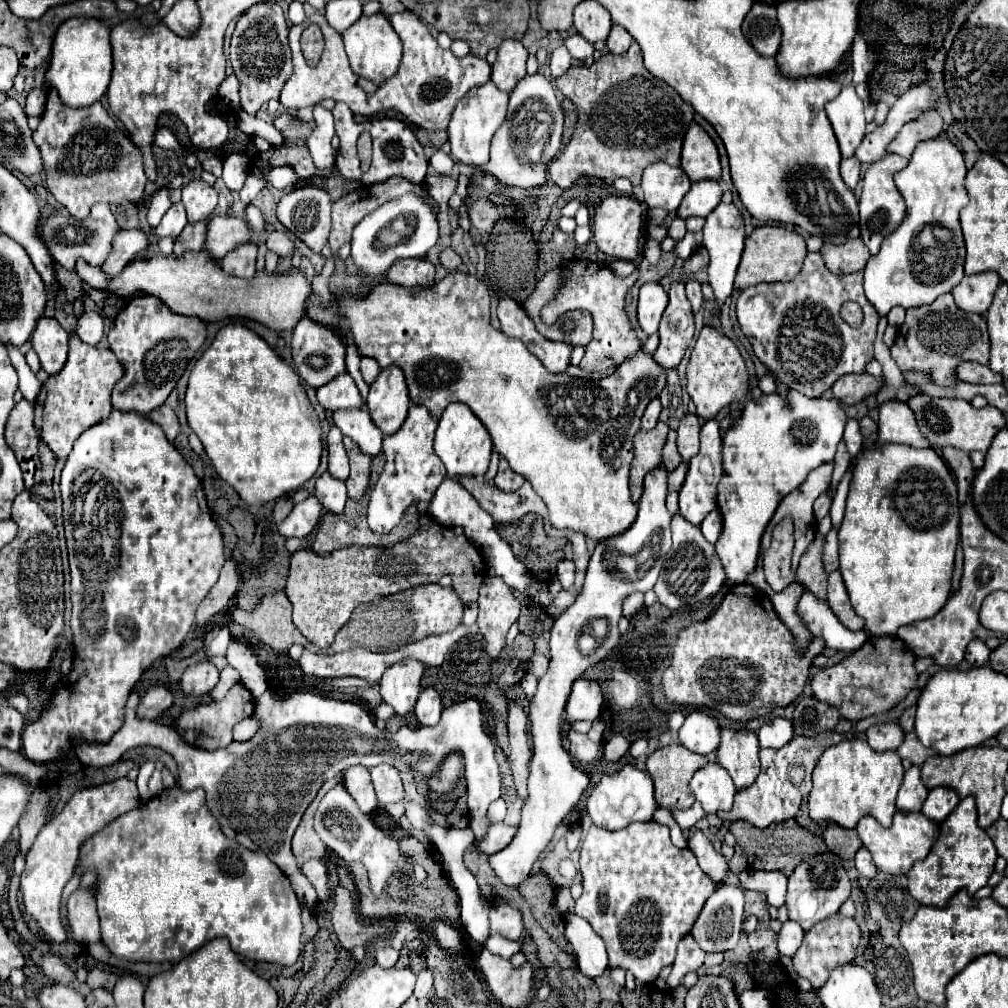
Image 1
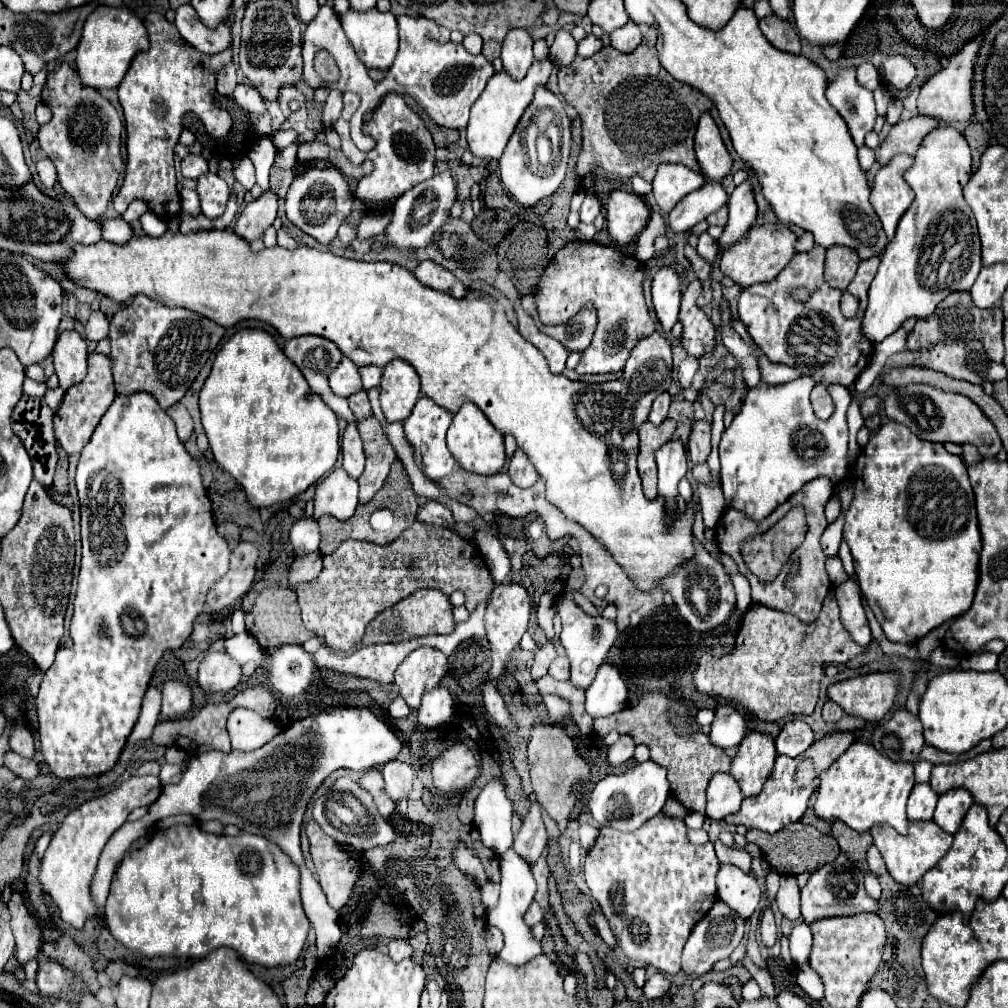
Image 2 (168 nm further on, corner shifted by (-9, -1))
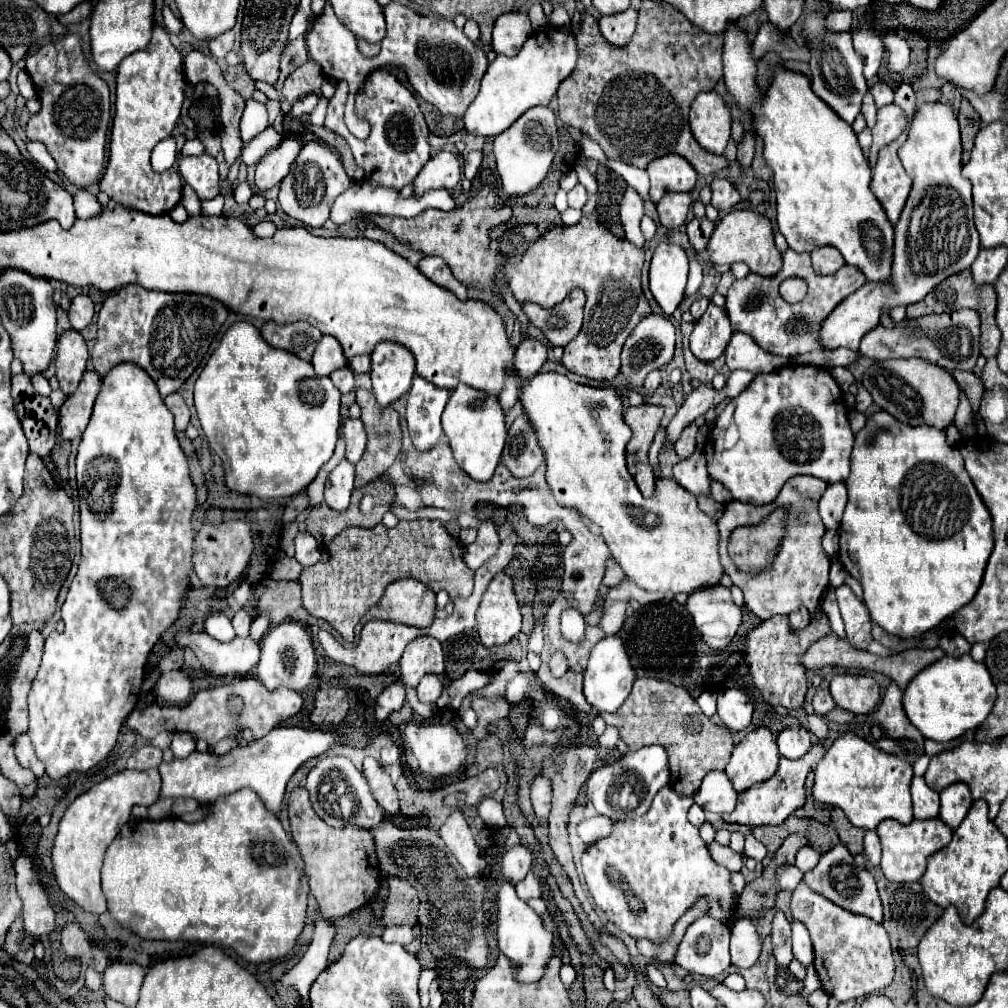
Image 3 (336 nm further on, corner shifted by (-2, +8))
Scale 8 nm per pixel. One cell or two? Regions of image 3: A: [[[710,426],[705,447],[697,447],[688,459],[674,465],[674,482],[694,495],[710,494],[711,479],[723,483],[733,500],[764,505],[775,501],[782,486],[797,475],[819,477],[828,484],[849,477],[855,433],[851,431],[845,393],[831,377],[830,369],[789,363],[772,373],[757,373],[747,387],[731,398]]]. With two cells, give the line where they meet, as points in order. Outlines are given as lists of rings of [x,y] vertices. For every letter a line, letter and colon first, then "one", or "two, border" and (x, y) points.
A: two, border (703, 448), (706, 469), (711, 478)

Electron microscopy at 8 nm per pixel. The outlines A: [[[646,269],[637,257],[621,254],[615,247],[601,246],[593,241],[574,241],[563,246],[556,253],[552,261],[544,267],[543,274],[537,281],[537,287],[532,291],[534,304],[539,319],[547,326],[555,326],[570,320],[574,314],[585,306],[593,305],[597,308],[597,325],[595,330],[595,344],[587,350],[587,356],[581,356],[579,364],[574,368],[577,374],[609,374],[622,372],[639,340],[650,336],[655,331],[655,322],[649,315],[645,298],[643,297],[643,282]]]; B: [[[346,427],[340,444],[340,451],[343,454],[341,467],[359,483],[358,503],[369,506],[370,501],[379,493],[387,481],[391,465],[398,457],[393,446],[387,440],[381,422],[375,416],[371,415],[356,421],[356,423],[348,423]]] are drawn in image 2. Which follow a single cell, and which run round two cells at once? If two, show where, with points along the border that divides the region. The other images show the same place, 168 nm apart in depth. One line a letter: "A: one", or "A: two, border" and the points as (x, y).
A: one
B: two, border (356, 423), (365, 457), (364, 467), (358, 479)

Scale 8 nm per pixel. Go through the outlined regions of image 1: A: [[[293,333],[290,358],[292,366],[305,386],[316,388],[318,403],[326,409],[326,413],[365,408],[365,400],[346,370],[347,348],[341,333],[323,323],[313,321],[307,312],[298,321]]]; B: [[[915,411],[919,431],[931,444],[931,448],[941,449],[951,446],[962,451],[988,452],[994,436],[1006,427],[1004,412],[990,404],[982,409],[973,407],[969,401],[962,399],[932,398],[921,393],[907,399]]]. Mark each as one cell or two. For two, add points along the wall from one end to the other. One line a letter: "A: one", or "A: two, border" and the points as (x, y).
A: two, border (346, 372), (342, 372), (316, 388)
B: one

